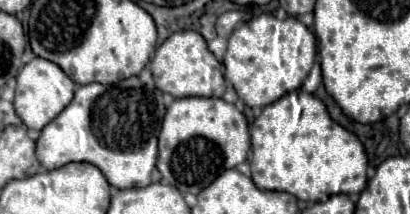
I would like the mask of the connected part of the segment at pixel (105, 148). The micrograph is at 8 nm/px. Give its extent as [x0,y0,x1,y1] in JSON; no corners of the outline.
[36,77,158,187]

